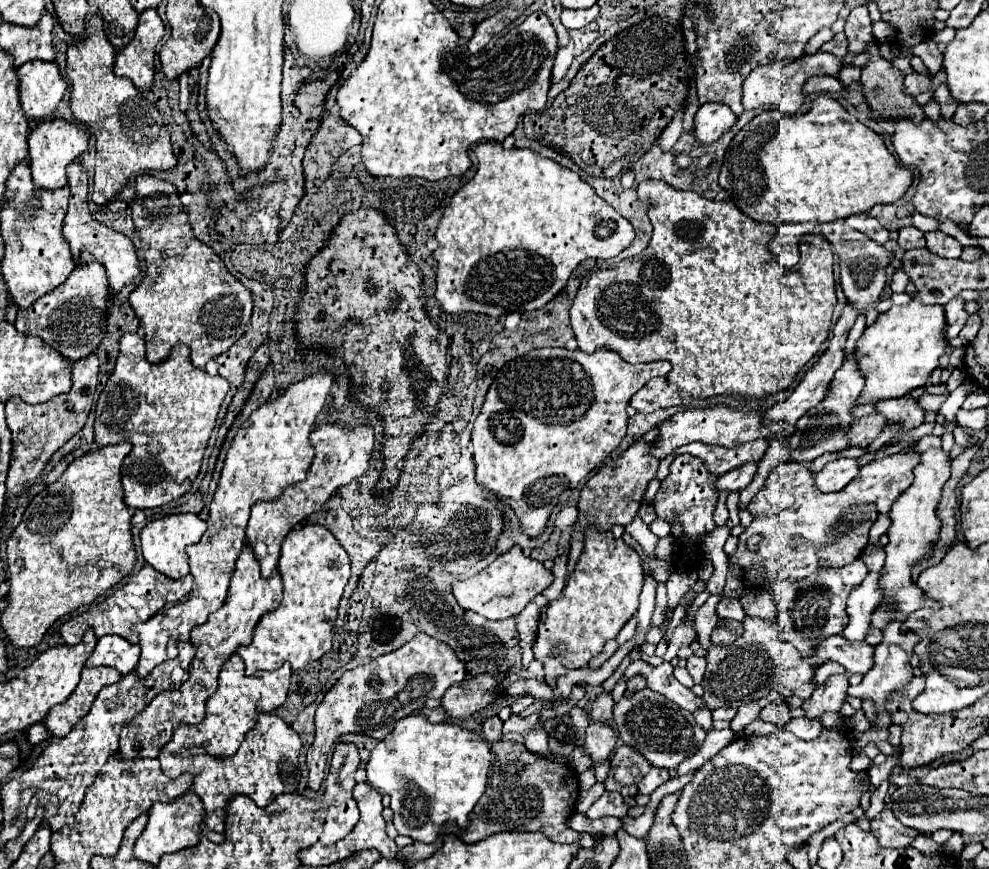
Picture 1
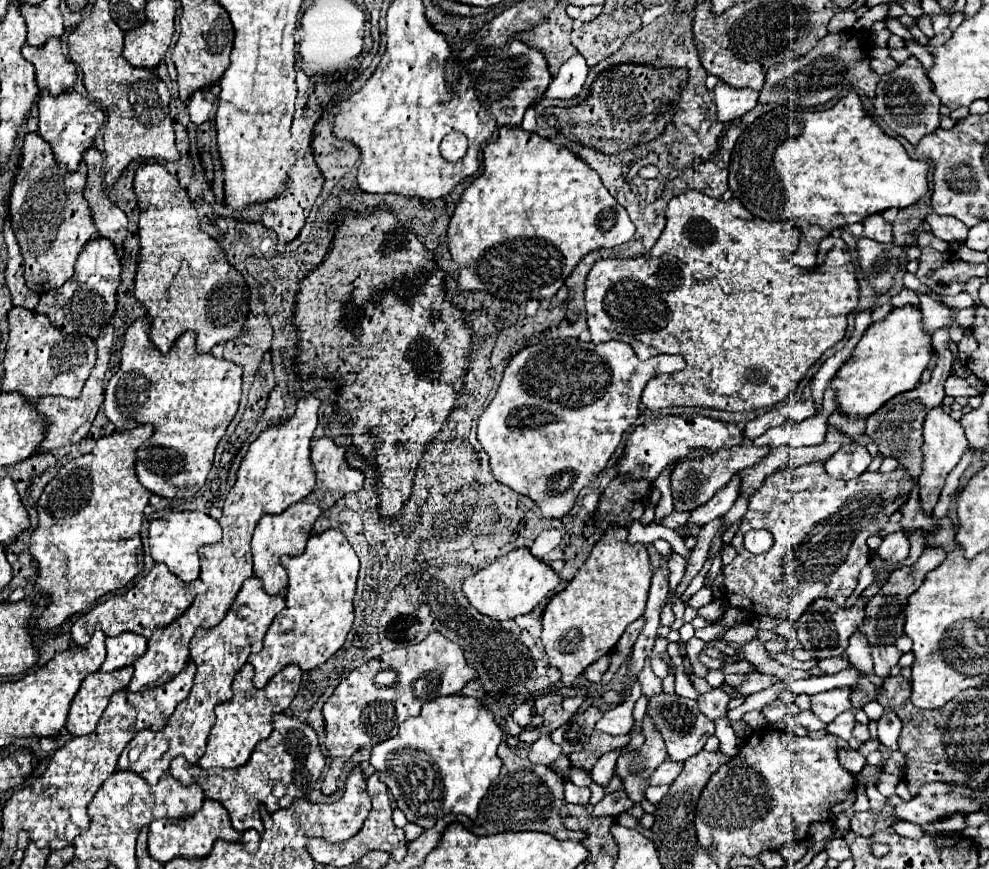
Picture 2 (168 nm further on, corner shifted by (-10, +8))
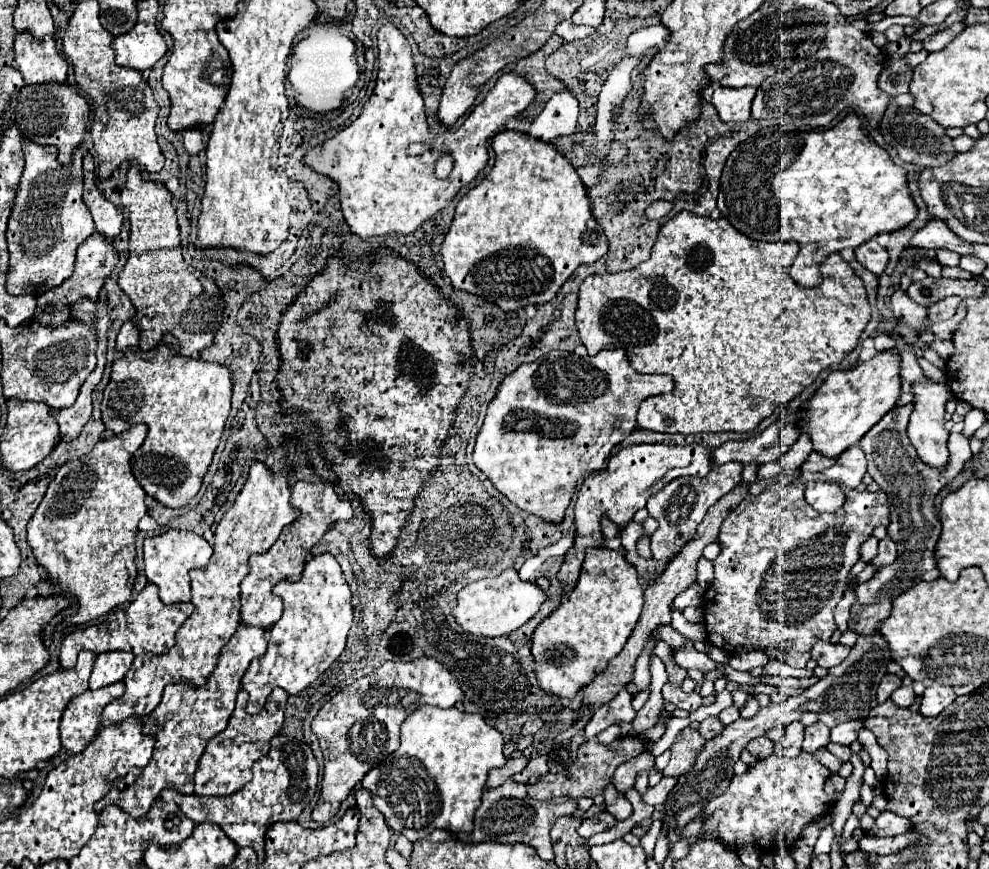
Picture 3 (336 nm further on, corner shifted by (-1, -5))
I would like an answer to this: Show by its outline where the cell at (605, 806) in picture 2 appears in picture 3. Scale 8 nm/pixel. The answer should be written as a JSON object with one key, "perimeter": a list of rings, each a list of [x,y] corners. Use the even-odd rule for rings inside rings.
{"perimeter":[[[602,811],[602,813],[598,813],[598,815],[594,815],[594,817],[586,819],[586,821],[582,821],[582,825],[578,827],[578,835],[588,839],[588,837],[592,837],[596,833],[602,833],[602,831],[614,827],[614,825],[616,825],[616,819],[610,813]]]}

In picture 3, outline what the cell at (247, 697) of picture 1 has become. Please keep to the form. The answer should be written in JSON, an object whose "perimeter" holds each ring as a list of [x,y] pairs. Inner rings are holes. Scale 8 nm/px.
{"perimeter":[[[242,689],[236,699],[236,709],[228,721],[226,731],[222,731],[210,745],[206,745],[206,753],[202,755],[202,761],[196,771],[196,795],[208,795],[208,797],[228,797],[230,793],[240,791],[250,779],[252,779],[252,763],[264,757],[270,751],[270,739],[276,737],[284,723],[284,709],[288,693],[284,689],[274,689],[270,699],[266,701],[266,707],[258,715],[248,715],[246,711],[248,693]]]}

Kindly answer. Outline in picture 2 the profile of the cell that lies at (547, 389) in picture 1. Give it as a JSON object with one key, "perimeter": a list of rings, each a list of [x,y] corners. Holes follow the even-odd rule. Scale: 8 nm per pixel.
{"perimeter":[[[557,338],[557,340],[549,340],[549,342],[539,342],[539,344],[531,344],[531,346],[525,346],[511,362],[509,366],[505,368],[503,372],[503,380],[501,380],[501,386],[495,394],[495,398],[491,400],[491,404],[487,406],[487,410],[483,412],[483,416],[479,418],[479,424],[477,424],[477,438],[483,446],[483,450],[489,454],[489,460],[491,460],[491,472],[495,476],[497,482],[509,486],[511,490],[531,498],[539,508],[541,508],[541,514],[545,518],[563,518],[575,504],[577,500],[577,494],[581,492],[581,488],[589,486],[597,476],[599,472],[607,466],[607,460],[611,458],[611,454],[617,450],[619,442],[621,442],[621,436],[627,428],[631,428],[639,416],[639,402],[641,402],[641,392],[645,388],[645,384],[659,376],[659,374],[671,374],[671,372],[679,372],[685,368],[685,360],[681,356],[667,356],[667,354],[659,354],[655,358],[649,358],[649,360],[639,360],[633,352],[633,348],[625,342],[617,342],[617,340],[609,340],[605,344],[593,344],[593,342],[581,342],[577,338]]]}

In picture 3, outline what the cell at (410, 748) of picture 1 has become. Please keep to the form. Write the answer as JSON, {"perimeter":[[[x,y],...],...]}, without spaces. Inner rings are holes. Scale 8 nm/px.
{"perimeter":[[[422,705],[402,723],[402,743],[394,755],[382,765],[374,767],[362,781],[370,791],[376,809],[386,817],[386,823],[396,833],[406,835],[412,843],[430,835],[434,829],[446,829],[452,833],[470,833],[474,811],[480,805],[482,789],[492,767],[502,767],[506,757],[502,753],[504,739],[498,729],[486,723],[482,715],[464,713],[456,707],[442,709],[436,705]]]}

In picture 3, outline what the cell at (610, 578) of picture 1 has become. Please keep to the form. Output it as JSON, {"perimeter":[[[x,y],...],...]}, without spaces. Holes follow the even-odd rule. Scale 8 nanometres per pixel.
{"perimeter":[[[606,547],[586,549],[578,585],[532,635],[532,655],[540,687],[550,695],[574,699],[574,695],[600,675],[610,659],[626,645],[642,613],[642,595],[644,589],[638,573],[634,565],[626,561],[626,551],[622,547],[618,551]]]}

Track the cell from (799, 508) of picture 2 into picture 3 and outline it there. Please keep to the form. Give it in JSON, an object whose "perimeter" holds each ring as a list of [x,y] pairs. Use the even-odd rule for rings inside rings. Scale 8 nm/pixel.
{"perimeter":[[[802,475],[788,485],[770,485],[760,495],[748,495],[730,515],[724,519],[718,535],[720,555],[712,561],[714,581],[706,589],[704,625],[708,641],[726,653],[762,651],[768,659],[774,659],[782,643],[800,643],[800,653],[810,653],[818,641],[830,641],[836,631],[834,607],[842,599],[846,579],[854,563],[860,559],[860,545],[872,535],[874,527],[890,523],[888,501],[882,491],[856,491],[844,489],[846,503],[836,513],[818,513],[804,499],[806,481],[816,475]]]}

